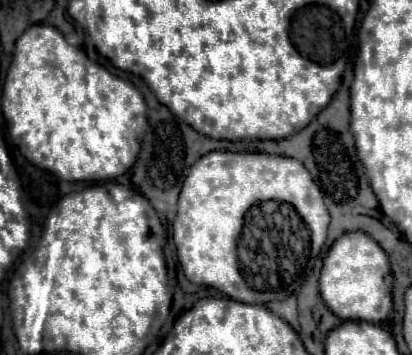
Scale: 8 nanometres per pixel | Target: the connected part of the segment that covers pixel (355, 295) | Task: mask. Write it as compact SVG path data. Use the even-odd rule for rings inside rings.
M363 231L343 233L323 259L319 277L319 291L325 305L341 319L357 319L369 323L381 323L391 313L391 285L393 275L387 253Z

